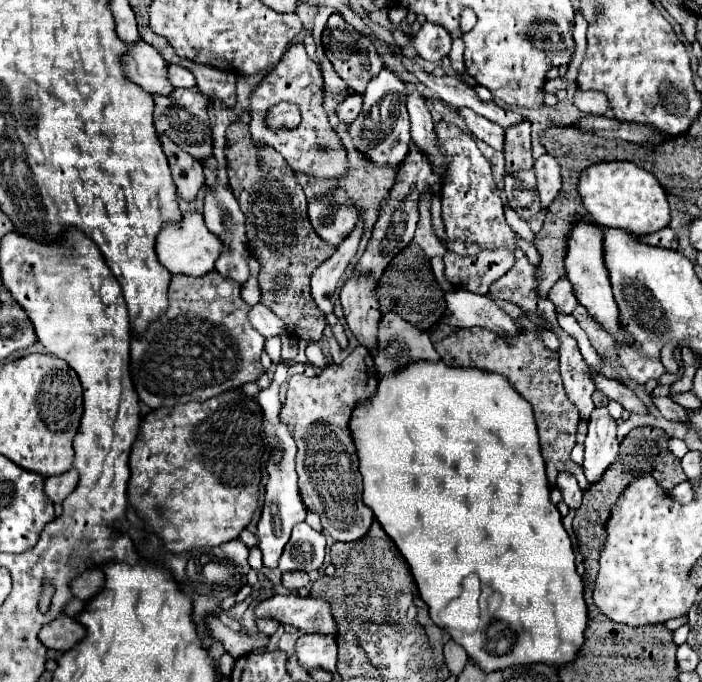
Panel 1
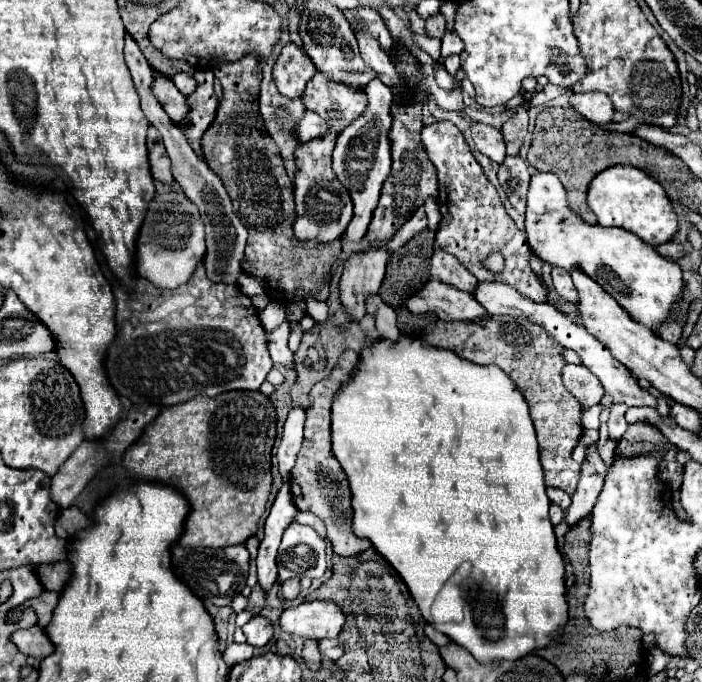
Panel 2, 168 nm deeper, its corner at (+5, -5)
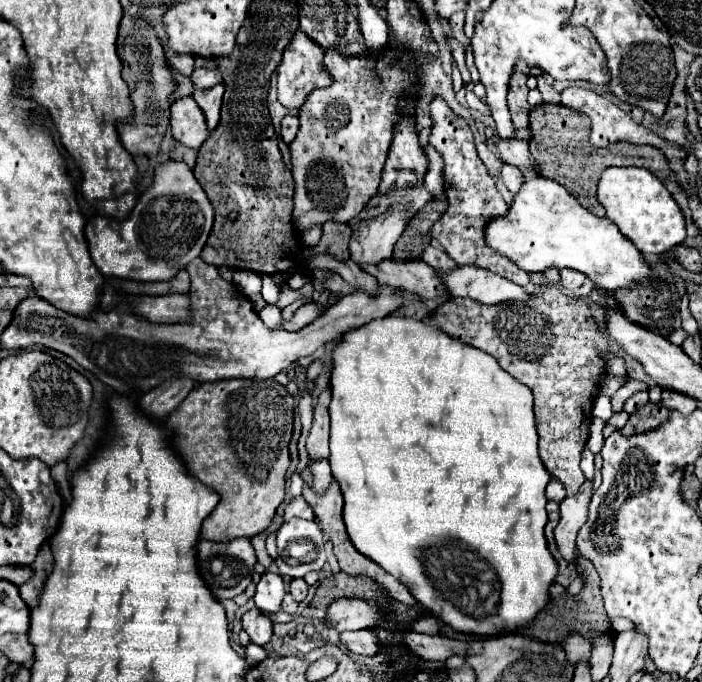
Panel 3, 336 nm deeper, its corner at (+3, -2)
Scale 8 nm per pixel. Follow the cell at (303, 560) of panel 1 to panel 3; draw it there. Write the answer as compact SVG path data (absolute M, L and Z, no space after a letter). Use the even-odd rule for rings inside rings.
M305 519L283 523L277 533L277 553L279 557L275 563L279 575L305 577L311 571L321 571L327 561L321 527L315 521Z

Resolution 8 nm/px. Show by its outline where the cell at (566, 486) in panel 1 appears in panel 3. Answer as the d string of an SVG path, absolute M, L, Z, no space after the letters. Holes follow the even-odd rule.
M551 479L549 485L547 485L547 497L549 497L551 501L561 503L561 501L565 499L565 489L563 489L563 485L559 485L559 481Z

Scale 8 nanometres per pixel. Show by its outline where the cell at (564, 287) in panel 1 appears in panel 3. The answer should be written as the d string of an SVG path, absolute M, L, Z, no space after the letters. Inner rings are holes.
M573 269L561 271L561 285L563 285L563 291L573 297L585 297L595 289L591 279L587 279L583 273L573 271Z

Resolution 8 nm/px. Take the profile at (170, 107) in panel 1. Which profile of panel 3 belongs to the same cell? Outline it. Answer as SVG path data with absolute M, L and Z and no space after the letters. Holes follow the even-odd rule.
M219 83L219 85L211 87L211 89L195 91L195 95L193 95L193 99L197 101L197 105L201 107L201 111L205 115L209 131L213 131L217 127L217 123L219 123L219 109L221 109L223 91L225 91L225 85Z

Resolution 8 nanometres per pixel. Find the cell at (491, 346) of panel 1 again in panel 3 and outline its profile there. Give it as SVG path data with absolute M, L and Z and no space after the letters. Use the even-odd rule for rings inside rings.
M537 287L529 303L507 301L503 305L485 305L453 297L439 305L433 317L425 317L423 321L465 345L493 355L509 375L533 391L541 461L551 477L563 483L567 495L575 495L585 481L579 461L589 439L597 383L605 373L599 349L611 349L607 339L595 331L597 327L587 303L559 289Z

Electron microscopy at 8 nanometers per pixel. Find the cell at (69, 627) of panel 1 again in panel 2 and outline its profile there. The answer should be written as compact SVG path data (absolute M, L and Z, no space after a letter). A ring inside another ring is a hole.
M33 626L29 630L15 630L11 640L13 640L13 644L17 644L17 648L25 656L45 658L45 656L49 656L53 652L53 644L49 642L45 630L39 628L39 626Z

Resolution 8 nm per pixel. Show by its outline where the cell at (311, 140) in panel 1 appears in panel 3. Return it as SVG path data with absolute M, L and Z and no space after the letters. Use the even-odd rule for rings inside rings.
M297 31L291 43L285 47L277 77L279 101L293 109L299 109L307 93L311 93L315 87L327 87L331 83L329 73L323 69L323 49L313 45L303 31Z

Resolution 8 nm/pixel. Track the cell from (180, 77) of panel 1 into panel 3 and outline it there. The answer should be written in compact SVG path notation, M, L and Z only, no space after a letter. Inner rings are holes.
M195 69L191 73L191 81L193 81L193 89L209 89L217 83L221 83L221 77L219 77L219 71L213 69Z

